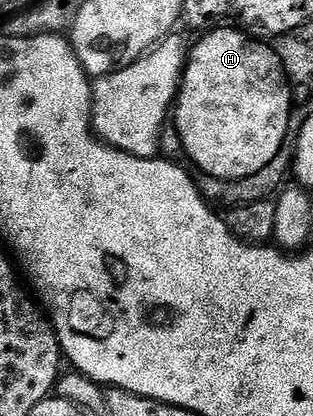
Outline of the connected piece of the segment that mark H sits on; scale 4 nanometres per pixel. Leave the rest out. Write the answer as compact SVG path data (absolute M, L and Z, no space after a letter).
M222 26L208 33L205 33L201 40L189 53L185 69L181 77L181 85L178 89L176 105L174 108L174 123L182 138L182 144L187 159L196 164L196 168L204 173L209 173L212 177L222 178L223 180L241 180L249 177L250 174L256 174L262 167L268 166L270 162L278 155L281 146L287 141L289 135L289 114L292 109L292 89L288 81L288 75L285 74L285 68L282 66L281 59L278 58L276 49L273 45L258 42L248 38L243 31L228 29L228 26Z

